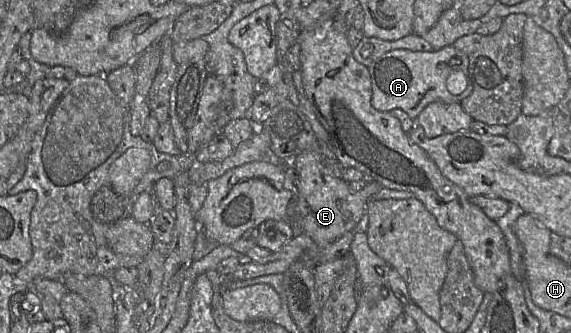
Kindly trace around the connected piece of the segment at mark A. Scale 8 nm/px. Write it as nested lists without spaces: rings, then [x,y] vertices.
[[[453,45],[432,51],[391,50],[368,67],[372,106],[378,111],[387,112],[399,108],[412,119],[417,119],[420,112],[432,102],[460,103],[473,90],[468,65],[467,54]]]

